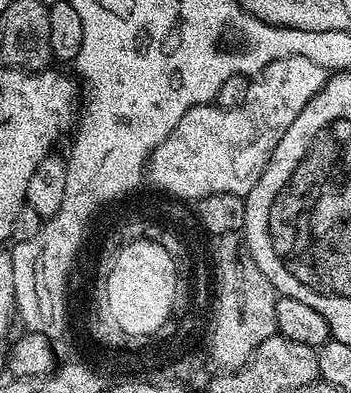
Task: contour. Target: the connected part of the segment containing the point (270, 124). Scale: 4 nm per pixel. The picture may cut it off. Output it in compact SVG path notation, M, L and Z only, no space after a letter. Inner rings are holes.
M288 56L268 64L251 81L248 100L242 106L223 110L217 104L197 106L176 124L174 131L154 149L148 163L148 178L178 200L197 200L216 192L248 195L260 180L276 144L292 128L292 120L304 112L308 100L326 83L328 71L304 56Z

